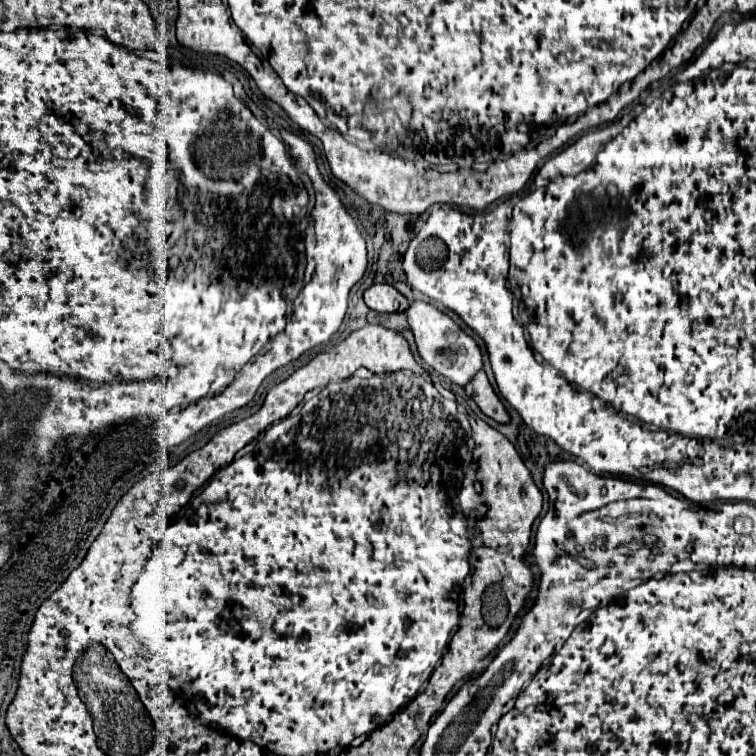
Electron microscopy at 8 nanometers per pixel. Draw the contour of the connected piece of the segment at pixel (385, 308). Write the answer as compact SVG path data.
M371 285L365 291L365 303L369 309L379 313L393 313L393 311L407 311L409 301L391 285Z

